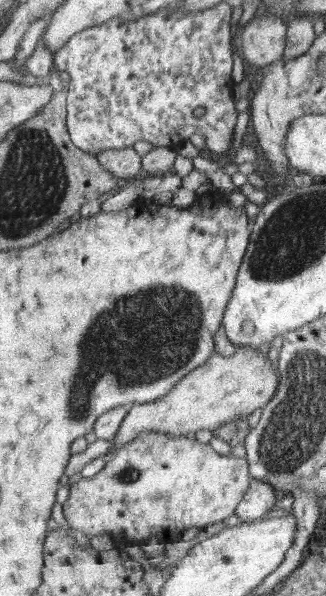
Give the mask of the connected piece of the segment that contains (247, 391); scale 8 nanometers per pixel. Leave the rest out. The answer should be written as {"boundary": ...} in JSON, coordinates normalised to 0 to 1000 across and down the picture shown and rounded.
{"boundary":[[[727,582],[709,597],[681,597],[660,589],[632,611],[577,626],[506,666],[463,676],[408,680],[377,705],[374,720],[344,738],[337,758],[374,753],[439,725],[574,732],[610,720],[638,720],[653,727],[690,710],[752,703],[788,686],[810,686],[844,666],[853,649],[853,614],[794,584]]]}

